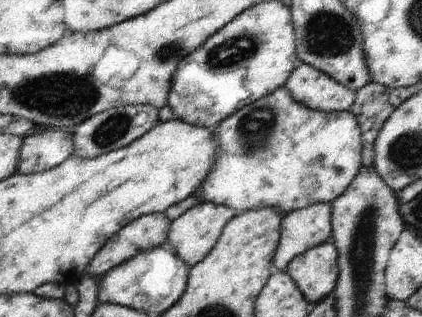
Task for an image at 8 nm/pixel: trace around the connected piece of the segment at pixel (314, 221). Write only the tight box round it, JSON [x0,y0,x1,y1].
[272,203,331,271]

